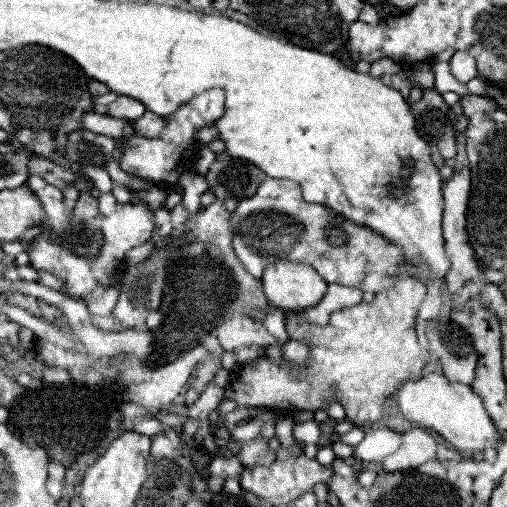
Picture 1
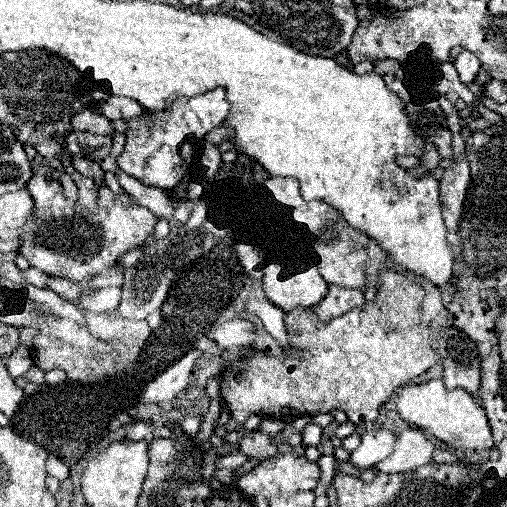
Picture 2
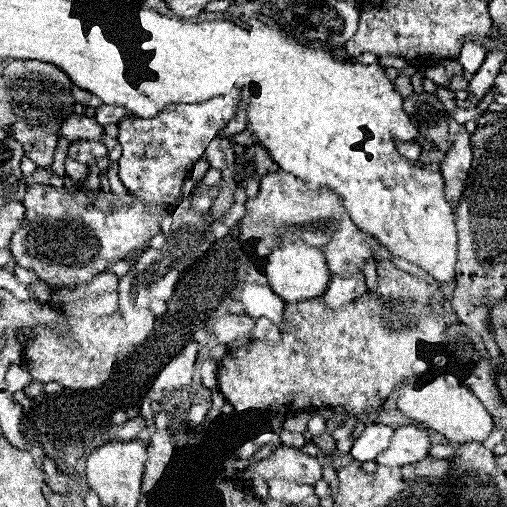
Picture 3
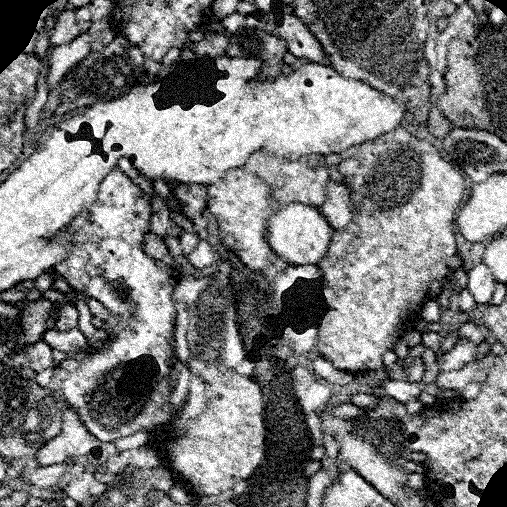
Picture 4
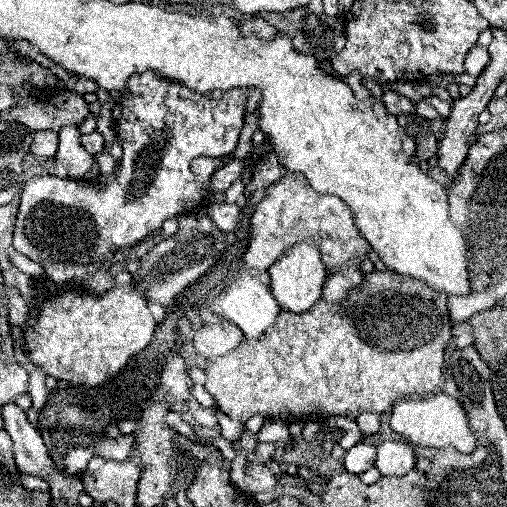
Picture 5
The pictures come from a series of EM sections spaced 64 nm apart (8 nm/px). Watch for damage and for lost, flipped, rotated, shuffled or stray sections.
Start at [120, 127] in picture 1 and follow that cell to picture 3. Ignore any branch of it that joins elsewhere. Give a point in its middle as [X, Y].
[78, 127]

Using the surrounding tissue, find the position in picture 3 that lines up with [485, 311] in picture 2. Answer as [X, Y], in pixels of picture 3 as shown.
[488, 302]

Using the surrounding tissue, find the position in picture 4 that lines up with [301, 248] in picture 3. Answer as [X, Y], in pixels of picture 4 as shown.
[283, 220]

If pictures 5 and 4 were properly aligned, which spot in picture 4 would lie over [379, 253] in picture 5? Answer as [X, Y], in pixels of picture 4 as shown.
[328, 152]

